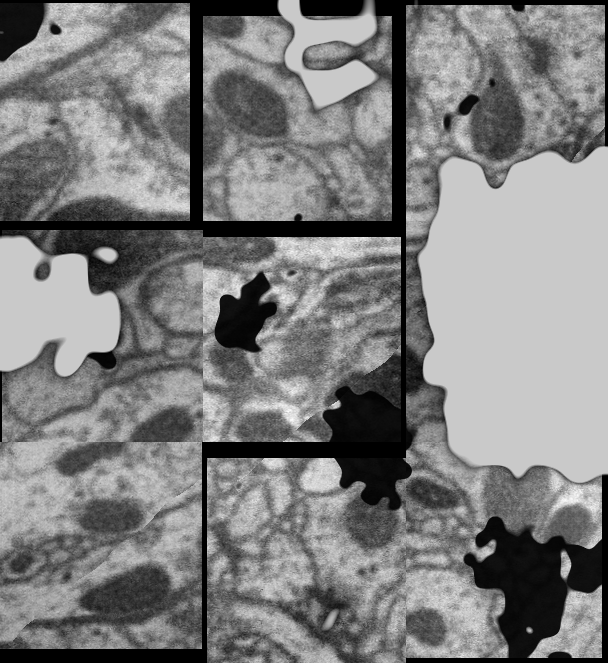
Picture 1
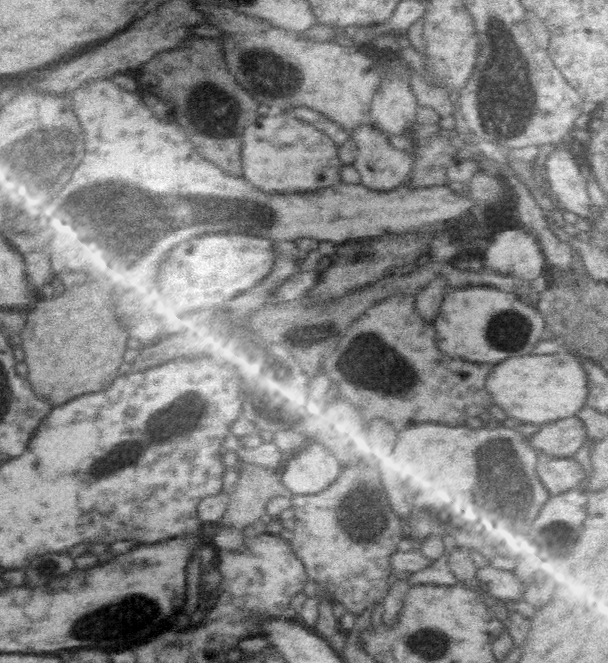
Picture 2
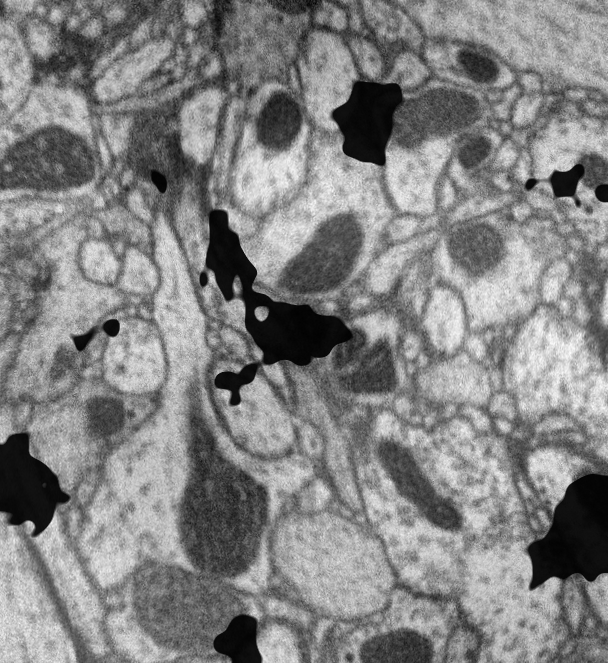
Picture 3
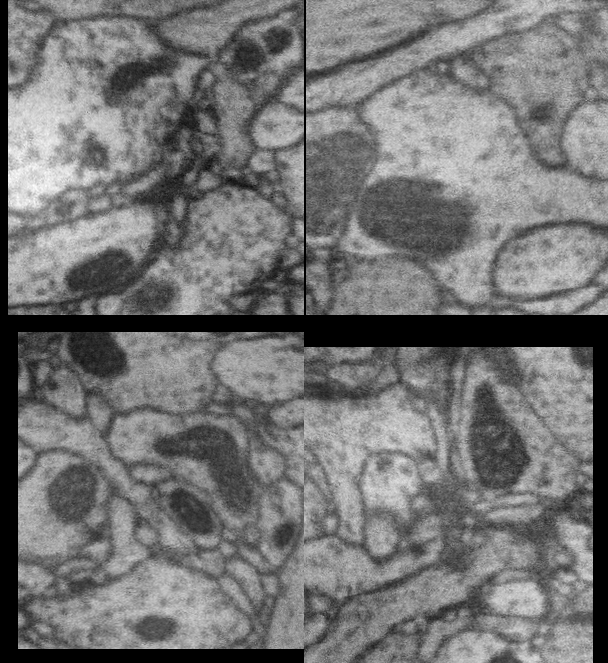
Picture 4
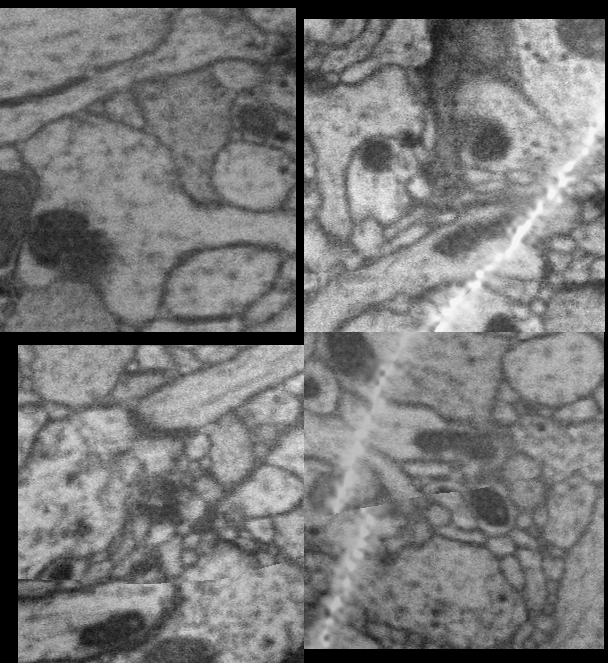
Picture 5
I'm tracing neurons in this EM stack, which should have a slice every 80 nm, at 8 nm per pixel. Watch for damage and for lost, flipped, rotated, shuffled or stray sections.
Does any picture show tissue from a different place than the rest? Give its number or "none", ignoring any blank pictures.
none

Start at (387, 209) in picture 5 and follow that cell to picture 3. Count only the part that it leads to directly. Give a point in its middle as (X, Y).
(99, 262)

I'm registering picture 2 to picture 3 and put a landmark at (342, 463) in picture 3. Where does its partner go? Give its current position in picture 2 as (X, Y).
(180, 357)

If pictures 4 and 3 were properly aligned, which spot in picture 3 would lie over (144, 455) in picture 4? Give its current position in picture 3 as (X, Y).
(431, 185)

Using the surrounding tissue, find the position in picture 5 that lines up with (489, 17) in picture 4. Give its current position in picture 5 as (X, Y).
(142, 59)

